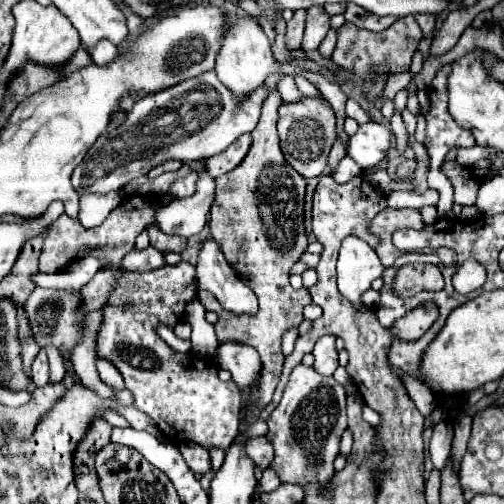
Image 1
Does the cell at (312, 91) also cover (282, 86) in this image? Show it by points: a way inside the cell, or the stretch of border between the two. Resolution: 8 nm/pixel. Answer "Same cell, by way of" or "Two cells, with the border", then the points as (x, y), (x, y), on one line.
Two cells, with the border (292, 76), (292, 78), (296, 82), (298, 89), (306, 97)

